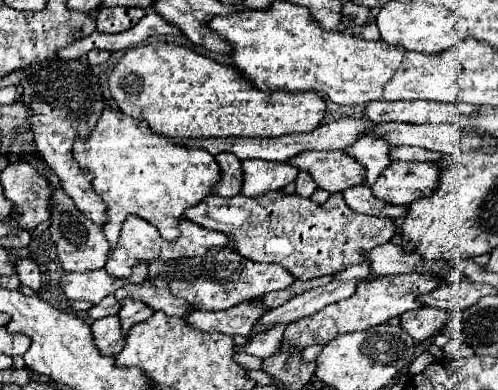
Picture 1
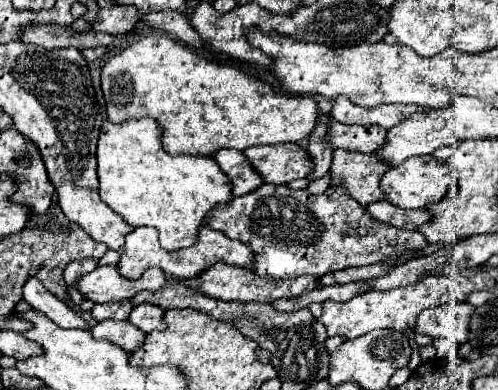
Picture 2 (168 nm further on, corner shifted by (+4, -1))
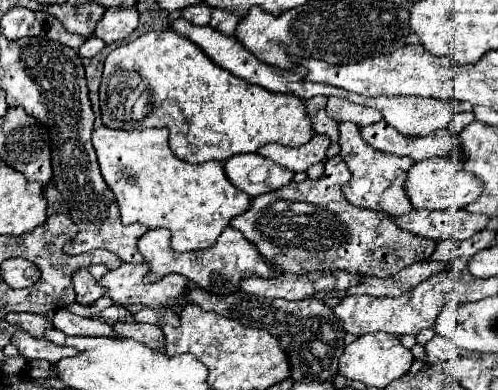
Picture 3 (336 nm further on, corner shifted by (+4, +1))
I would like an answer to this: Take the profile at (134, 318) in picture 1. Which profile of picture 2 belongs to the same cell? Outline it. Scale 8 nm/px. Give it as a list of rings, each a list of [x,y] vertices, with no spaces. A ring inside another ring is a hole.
[[[138,305],[132,309],[130,313],[130,323],[136,325],[138,329],[142,329],[144,333],[150,333],[154,329],[166,329],[166,323],[164,323],[164,309],[162,307],[156,307],[156,305]]]

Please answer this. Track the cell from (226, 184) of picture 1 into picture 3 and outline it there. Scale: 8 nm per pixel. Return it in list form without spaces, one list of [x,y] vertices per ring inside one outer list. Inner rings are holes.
[[[256,153],[234,155],[234,157],[226,159],[222,165],[224,165],[228,179],[240,191],[248,193],[250,197],[278,189],[284,183],[290,183],[292,175],[294,175],[294,173],[286,171],[284,167],[280,167],[278,163],[274,163],[266,157],[260,157]]]

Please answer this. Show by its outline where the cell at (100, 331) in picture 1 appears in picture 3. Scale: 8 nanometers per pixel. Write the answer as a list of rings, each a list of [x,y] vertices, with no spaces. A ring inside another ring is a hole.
[[[114,323],[114,333],[118,337],[130,337],[150,349],[162,349],[162,329],[158,325],[142,325],[142,323]]]

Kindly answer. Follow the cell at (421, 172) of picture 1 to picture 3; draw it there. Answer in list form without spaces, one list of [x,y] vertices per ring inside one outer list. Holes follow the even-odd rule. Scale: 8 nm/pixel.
[[[428,157],[410,167],[404,189],[414,209],[462,209],[480,195],[482,183],[450,157]]]

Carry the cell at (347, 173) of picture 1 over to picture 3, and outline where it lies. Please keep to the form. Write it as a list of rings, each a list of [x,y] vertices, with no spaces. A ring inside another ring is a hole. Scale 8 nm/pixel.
[[[340,123],[340,157],[350,167],[352,179],[344,187],[346,199],[352,205],[364,207],[364,209],[378,209],[390,215],[402,215],[412,211],[412,205],[404,193],[404,181],[410,165],[414,163],[410,157],[398,157],[398,155],[386,155],[382,151],[374,151],[364,139],[360,139],[358,129],[354,123]]]

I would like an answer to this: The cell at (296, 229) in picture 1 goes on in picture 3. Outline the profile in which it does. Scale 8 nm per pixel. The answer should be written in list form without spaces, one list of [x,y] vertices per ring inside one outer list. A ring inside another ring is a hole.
[[[336,155],[326,161],[326,175],[312,181],[288,183],[276,191],[252,197],[250,207],[230,221],[262,255],[262,259],[282,273],[348,271],[358,275],[390,277],[404,265],[428,259],[436,241],[402,231],[388,213],[360,209],[348,203],[342,187],[350,181],[350,169]]]

